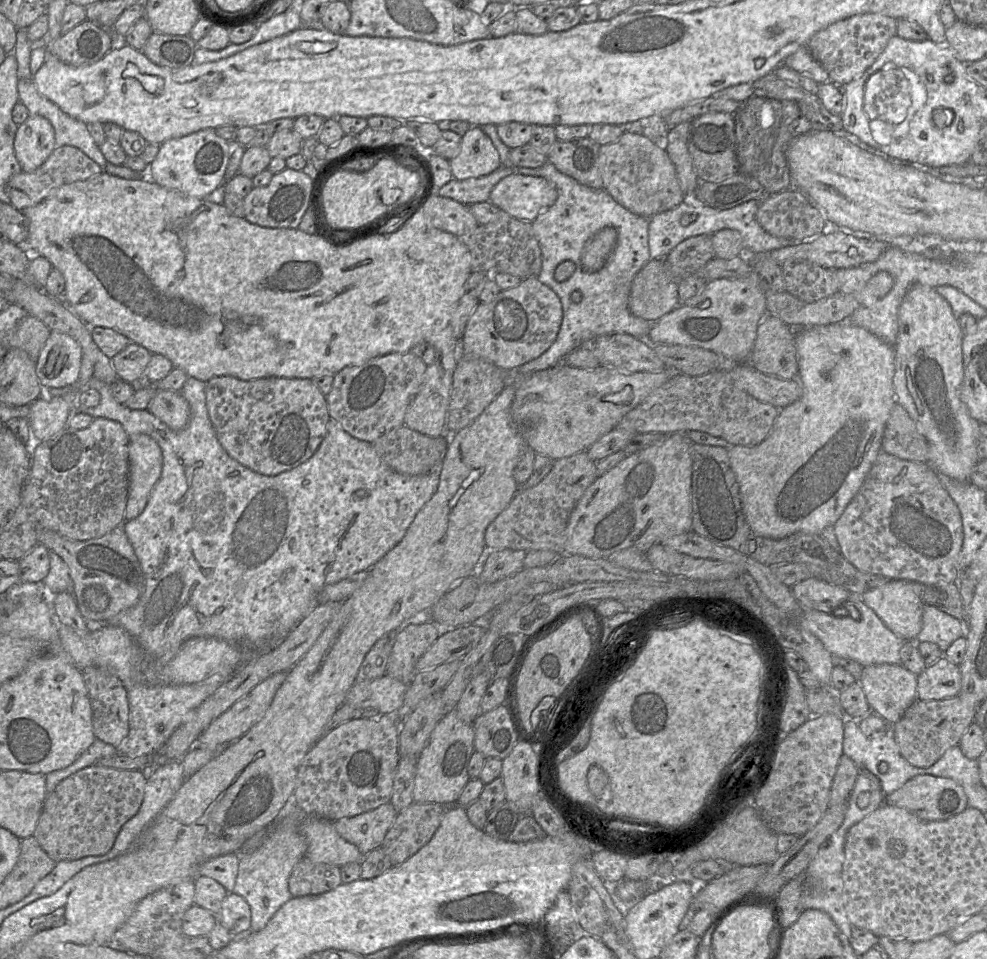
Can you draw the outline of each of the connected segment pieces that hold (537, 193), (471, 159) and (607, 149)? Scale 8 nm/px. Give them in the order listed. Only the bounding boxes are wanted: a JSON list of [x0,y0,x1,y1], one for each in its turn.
[[489,173,557,222],[449,127,501,180],[597,132,684,218]]

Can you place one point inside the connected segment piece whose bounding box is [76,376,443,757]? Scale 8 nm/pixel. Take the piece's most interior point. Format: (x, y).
(228, 553)

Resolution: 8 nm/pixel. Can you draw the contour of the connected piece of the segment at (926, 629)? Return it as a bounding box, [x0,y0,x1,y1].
[915,605,965,652]

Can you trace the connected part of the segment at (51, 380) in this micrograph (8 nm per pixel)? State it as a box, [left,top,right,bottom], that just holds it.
[36,331,82,388]

